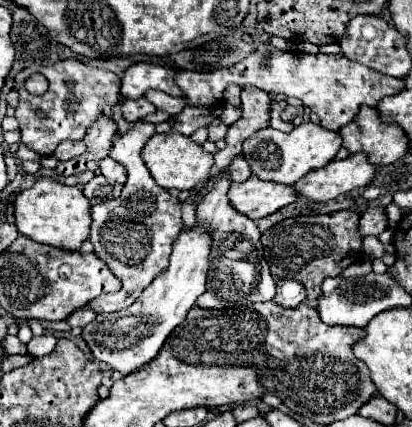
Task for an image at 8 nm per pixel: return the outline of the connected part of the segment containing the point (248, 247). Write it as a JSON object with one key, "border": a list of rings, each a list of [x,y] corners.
{"border":[[[214,187],[196,207],[196,221],[200,225],[206,223],[212,237],[210,271],[208,271],[206,285],[220,285],[218,289],[208,289],[196,299],[196,305],[202,309],[226,309],[232,305],[262,303],[262,301],[270,301],[276,293],[276,281],[270,273],[260,243],[262,233],[252,219],[230,209],[226,191],[228,187]]]}

